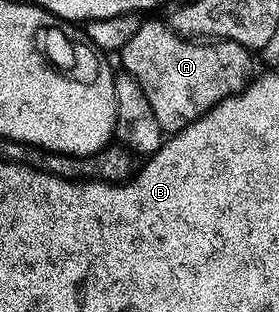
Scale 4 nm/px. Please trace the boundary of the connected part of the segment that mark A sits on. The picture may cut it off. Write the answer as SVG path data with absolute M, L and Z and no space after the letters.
M144 20L138 27L137 33L121 51L123 57L122 72L132 76L140 84L149 101L153 115L164 134L180 133L189 123L201 119L217 103L221 103L234 93L241 93L247 88L252 80L251 57L252 50L238 45L232 41L220 41L218 39L188 39L179 36L166 20L147 21Z

